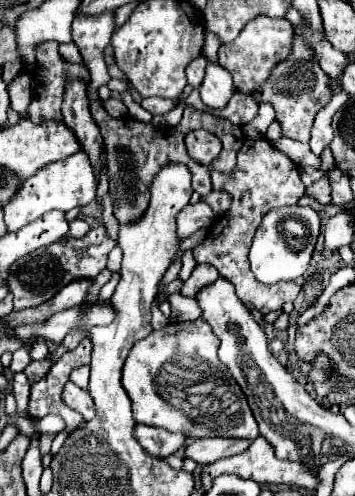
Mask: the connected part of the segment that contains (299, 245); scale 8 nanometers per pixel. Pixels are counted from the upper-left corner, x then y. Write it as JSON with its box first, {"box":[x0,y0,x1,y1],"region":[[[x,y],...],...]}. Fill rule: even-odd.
{"box":[249,206,319,284],"region":[[[291,206],[275,208],[273,212],[269,212],[269,216],[265,216],[265,220],[255,232],[253,246],[249,250],[249,262],[251,262],[251,272],[263,284],[297,280],[309,268],[311,254],[319,236],[319,216],[313,210],[305,208],[305,210],[299,210],[299,218],[295,218],[291,210],[293,210]],[[281,216],[287,216],[285,222],[281,222]]]}

